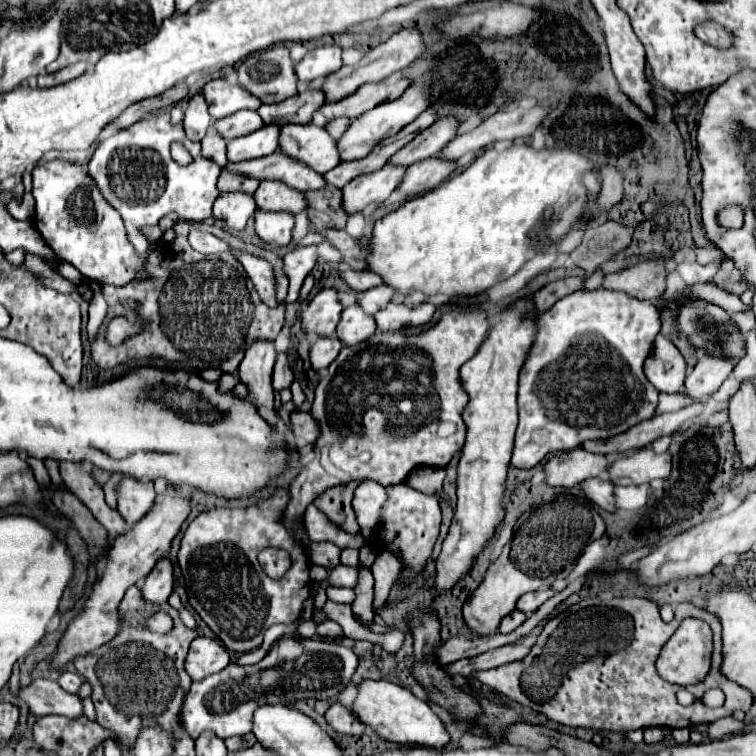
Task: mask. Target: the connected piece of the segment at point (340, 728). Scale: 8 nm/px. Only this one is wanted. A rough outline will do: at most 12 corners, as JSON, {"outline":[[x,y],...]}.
{"outline":[[339,702],[325,718],[341,734],[361,734],[365,724]]}

